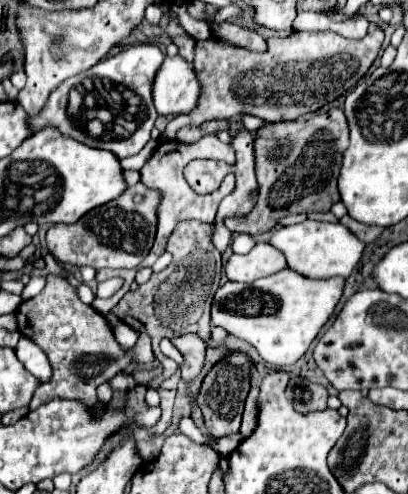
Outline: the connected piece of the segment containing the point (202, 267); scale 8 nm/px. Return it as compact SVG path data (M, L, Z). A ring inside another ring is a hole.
M181 221L167 241L167 251L173 255L171 263L163 271L153 273L151 279L139 285L135 291L125 293L125 297L111 309L111 313L115 313L123 323L133 327L135 331L147 333L153 339L153 351L157 361L163 365L163 373L155 377L151 383L147 383L149 387L157 389L167 377L171 377L177 371L177 363L159 351L161 339L173 339L179 335L195 333L209 343L209 311L215 289L219 287L223 267L221 253L211 245L211 229L211 223Z

